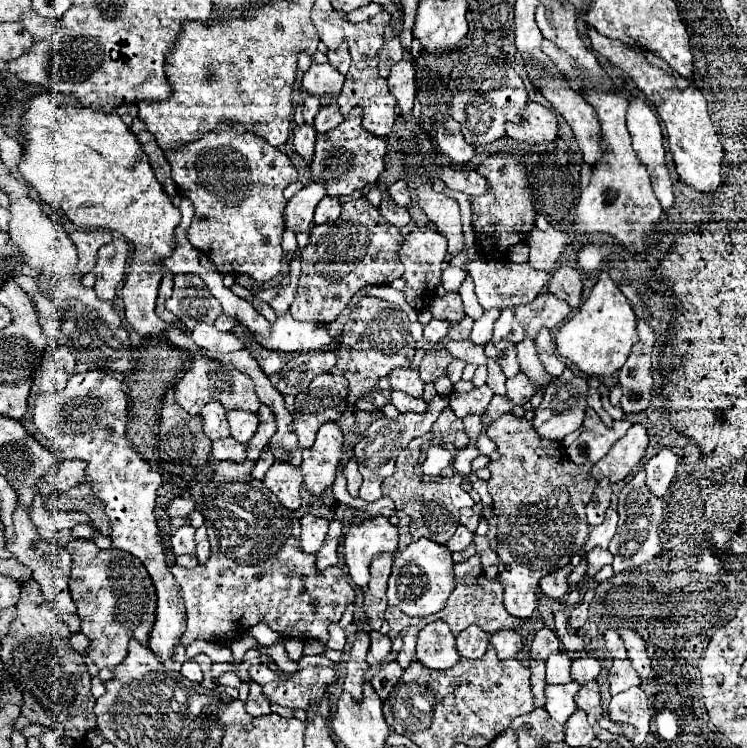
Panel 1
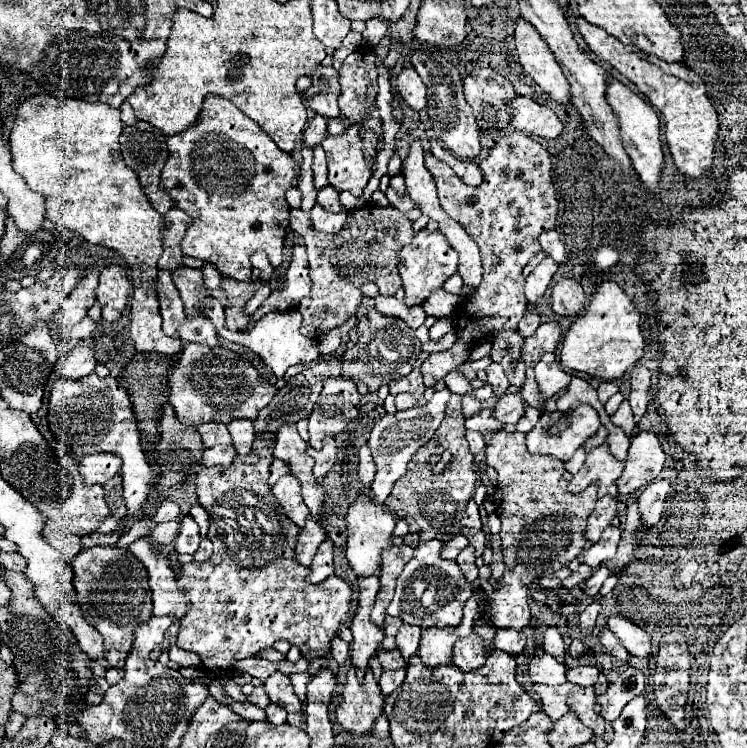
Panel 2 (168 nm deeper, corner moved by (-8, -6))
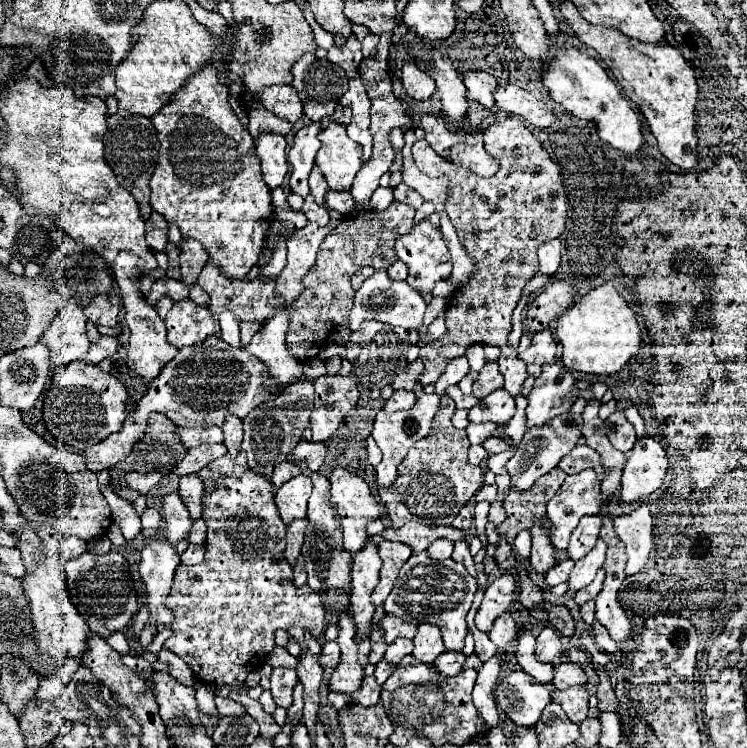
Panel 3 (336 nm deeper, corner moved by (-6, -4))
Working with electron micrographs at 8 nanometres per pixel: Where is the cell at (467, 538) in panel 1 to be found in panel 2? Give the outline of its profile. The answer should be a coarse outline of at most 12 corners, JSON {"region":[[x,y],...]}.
{"region":[[455,536],[443,544],[441,556],[455,560],[467,546],[465,536]]}

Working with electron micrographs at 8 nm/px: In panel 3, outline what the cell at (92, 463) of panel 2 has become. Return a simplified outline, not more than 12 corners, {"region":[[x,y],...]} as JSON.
{"region":[[217,336],[181,348],[117,434],[83,452],[123,460],[151,412],[223,426],[273,394],[257,358]]}

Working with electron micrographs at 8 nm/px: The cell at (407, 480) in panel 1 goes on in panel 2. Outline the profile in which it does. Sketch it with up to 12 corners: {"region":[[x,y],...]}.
{"region":[[461,396],[447,402],[451,462],[441,442],[419,448],[383,502],[421,540],[451,540],[479,468]]}

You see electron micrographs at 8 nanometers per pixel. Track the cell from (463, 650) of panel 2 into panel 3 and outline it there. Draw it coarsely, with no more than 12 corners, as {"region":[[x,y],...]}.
{"region":[[443,652],[435,668],[445,676],[463,670],[463,652]]}

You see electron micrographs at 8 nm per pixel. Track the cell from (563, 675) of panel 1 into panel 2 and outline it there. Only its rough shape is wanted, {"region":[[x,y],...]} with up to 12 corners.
{"region":[[543,652],[529,656],[529,678],[547,686],[565,680],[565,664]]}

